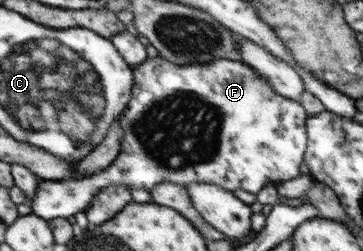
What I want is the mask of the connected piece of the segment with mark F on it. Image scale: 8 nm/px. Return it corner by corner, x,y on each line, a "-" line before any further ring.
163,57
146,58
144,62
140,62
138,66
132,68
134,73
134,86
131,88
130,102
127,104
126,110
118,116
114,122
120,125
122,129
122,138
120,138
120,151
115,156
114,160
108,167
104,168
99,174
92,174
86,178
78,178
74,180
39,180
38,187
34,194
30,196
28,205
31,208
31,213
36,216
43,217
44,220
49,221
56,217
64,217
65,219
72,219
76,212
84,212
91,206
90,200
95,200
96,194
99,194
100,188
108,186
108,184
130,184
130,188
144,188
150,190
154,184
162,183
176,183
180,186
185,186
186,183
202,182
220,185
220,187
228,189
228,191
246,190
256,194
258,191
267,187
268,184
272,185
275,182
284,182
284,180
292,180
298,175
301,175
303,168
304,144
307,144
306,135
304,134
304,120
307,120
306,113
302,105
298,101
288,99
288,97
280,95
276,91
270,89
268,81
258,75
258,71
247,65
242,60
226,60
216,59
211,63
206,64
172,64
171,61
164,60

